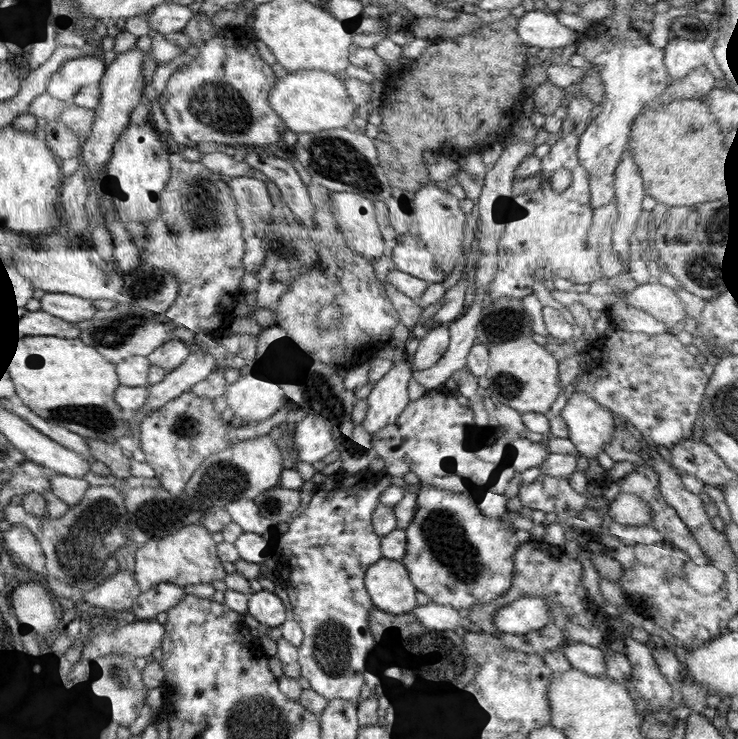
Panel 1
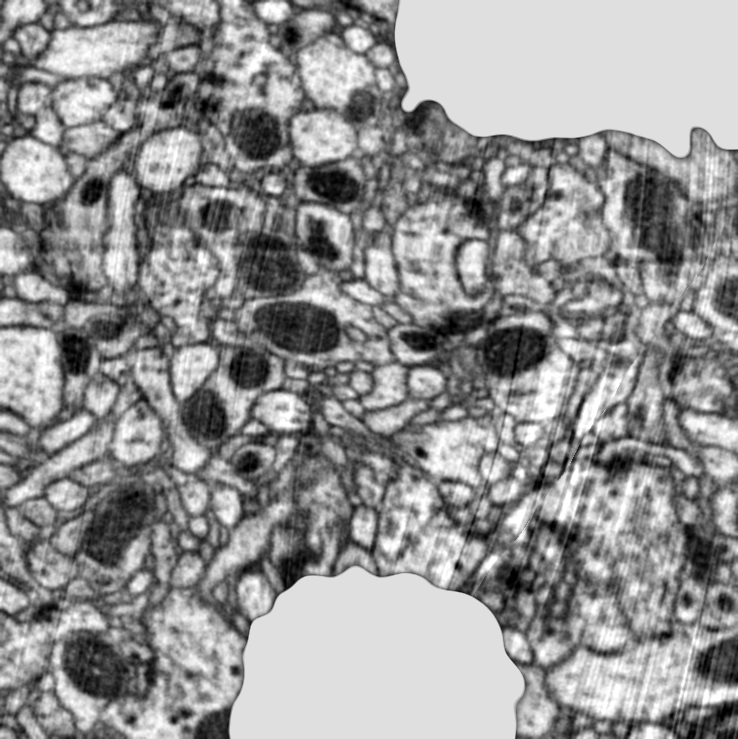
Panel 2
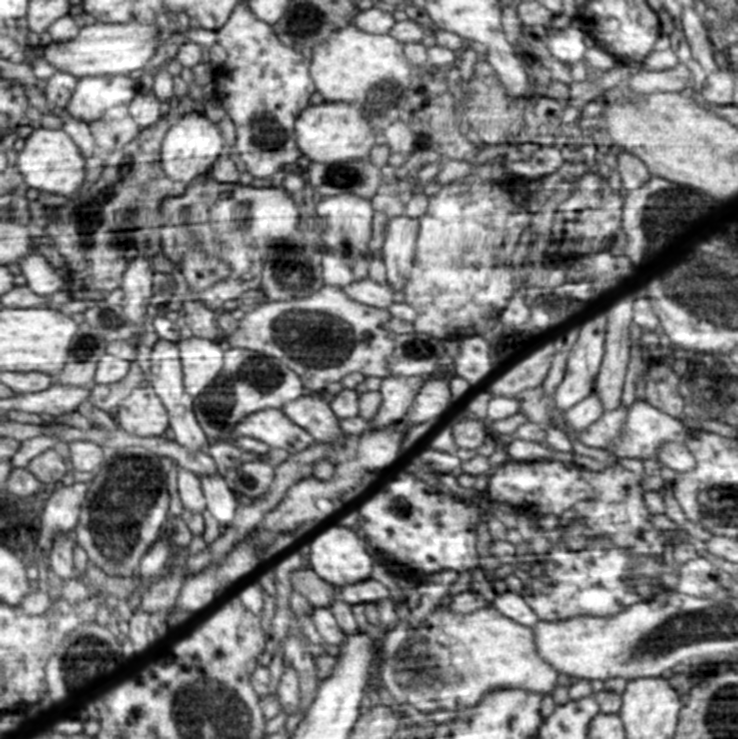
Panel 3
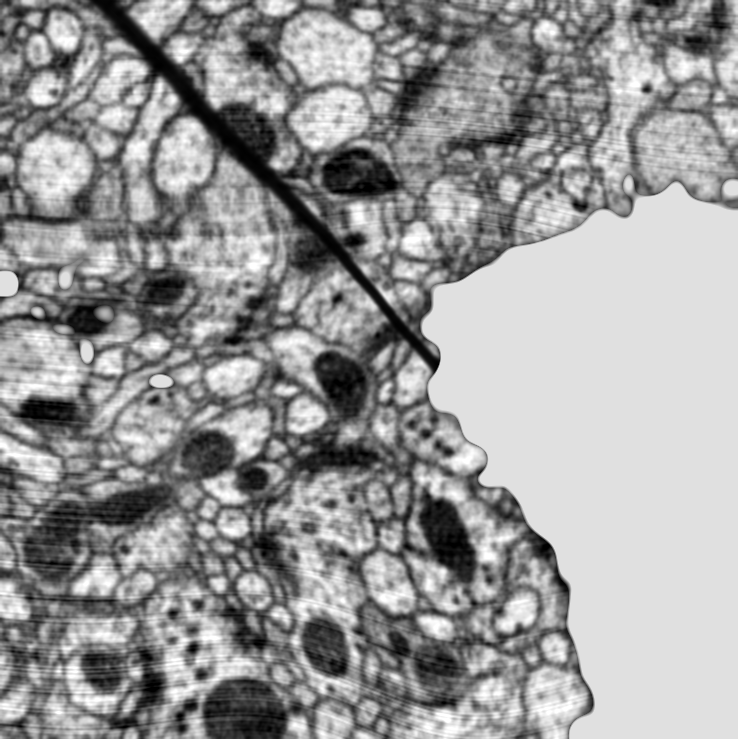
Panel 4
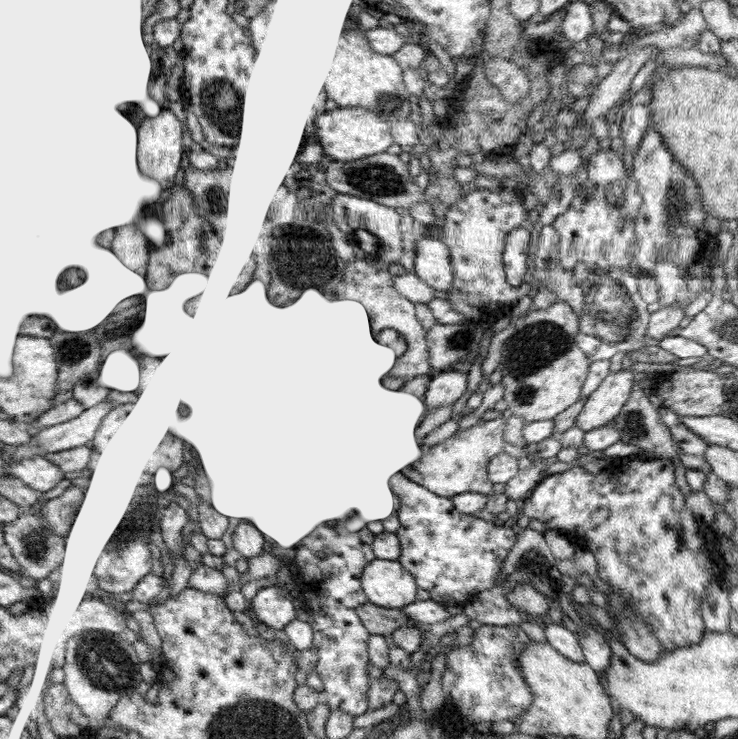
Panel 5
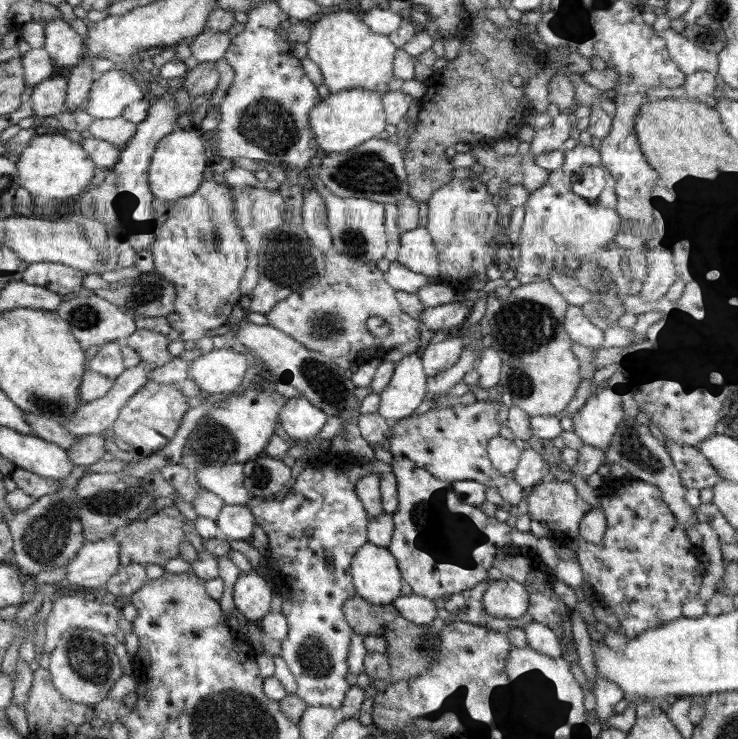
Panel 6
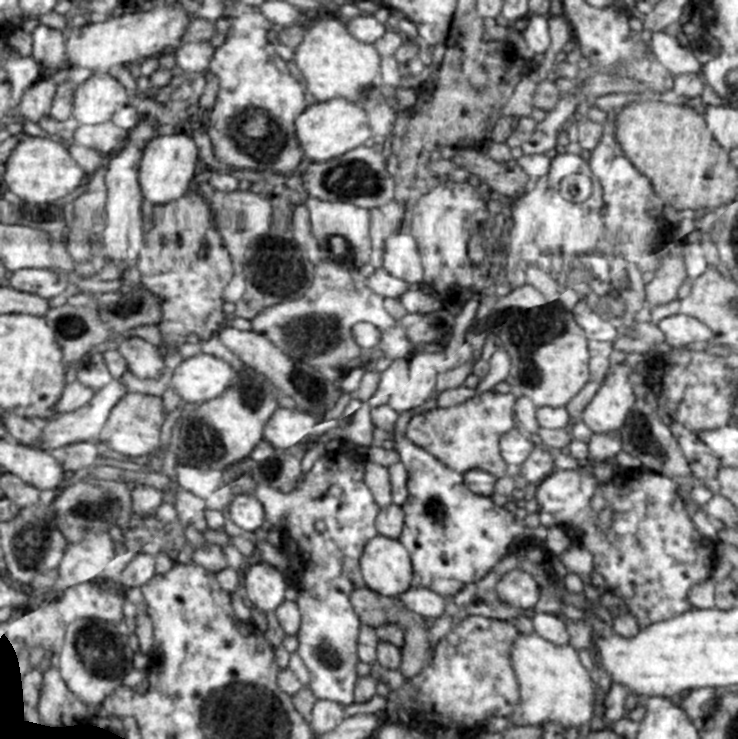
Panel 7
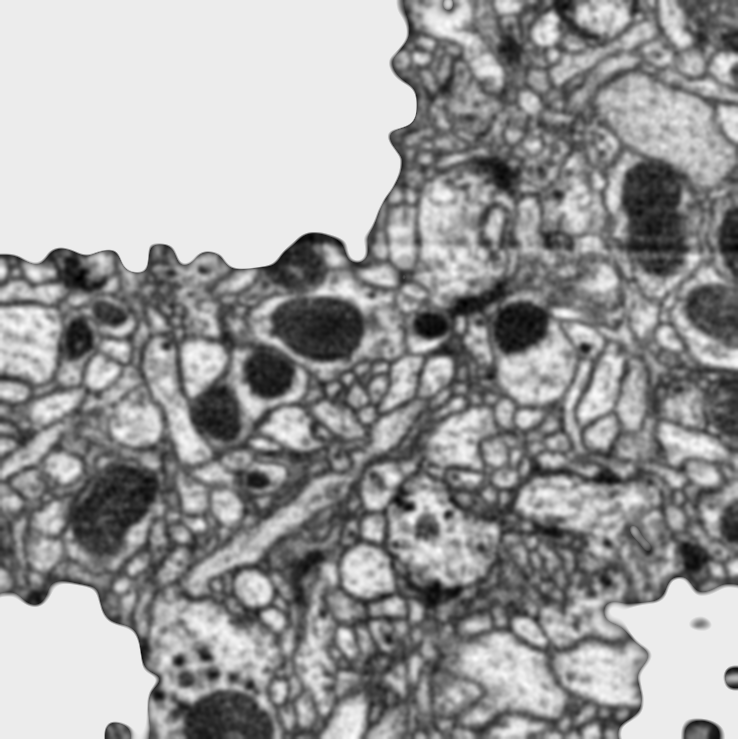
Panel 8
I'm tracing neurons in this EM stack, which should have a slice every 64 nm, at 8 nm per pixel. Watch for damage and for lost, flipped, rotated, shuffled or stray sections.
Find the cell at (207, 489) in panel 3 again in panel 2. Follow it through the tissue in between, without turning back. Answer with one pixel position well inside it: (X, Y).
(227, 507)

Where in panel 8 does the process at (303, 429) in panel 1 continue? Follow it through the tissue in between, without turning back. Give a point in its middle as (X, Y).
(291, 427)

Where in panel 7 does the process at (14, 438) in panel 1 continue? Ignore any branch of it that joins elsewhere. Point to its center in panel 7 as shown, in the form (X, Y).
(39, 468)

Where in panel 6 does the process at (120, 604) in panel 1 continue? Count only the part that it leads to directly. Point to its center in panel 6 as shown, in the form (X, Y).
(96, 563)

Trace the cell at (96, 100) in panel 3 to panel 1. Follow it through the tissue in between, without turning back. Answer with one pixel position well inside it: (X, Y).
(77, 72)

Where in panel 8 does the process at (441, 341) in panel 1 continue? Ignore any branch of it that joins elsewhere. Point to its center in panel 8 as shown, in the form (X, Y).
(439, 371)

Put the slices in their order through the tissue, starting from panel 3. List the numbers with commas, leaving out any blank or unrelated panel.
3, 8, 2, 5, 7, 6, 4, 1

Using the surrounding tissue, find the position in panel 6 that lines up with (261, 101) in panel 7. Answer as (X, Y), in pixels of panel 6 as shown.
(273, 94)

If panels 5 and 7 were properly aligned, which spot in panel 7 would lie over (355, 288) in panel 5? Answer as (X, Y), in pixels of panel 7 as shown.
(326, 292)

